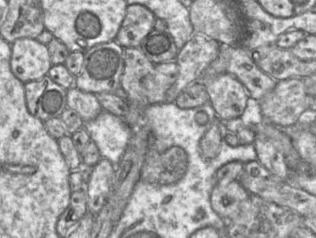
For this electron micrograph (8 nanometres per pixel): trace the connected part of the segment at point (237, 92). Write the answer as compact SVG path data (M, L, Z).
M224 72L210 80L205 80L204 85L209 102L221 121L241 117L249 95L235 76Z

